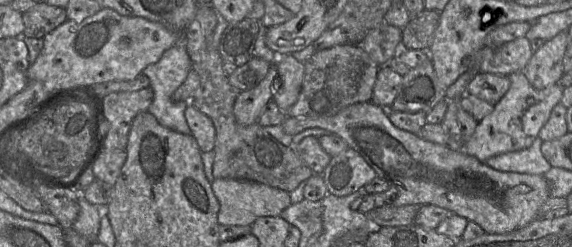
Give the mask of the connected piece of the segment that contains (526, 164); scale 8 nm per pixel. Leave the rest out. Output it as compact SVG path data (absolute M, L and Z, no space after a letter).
M538 136L529 148L492 156L485 163L502 172L544 175L552 166L542 154L542 142Z

